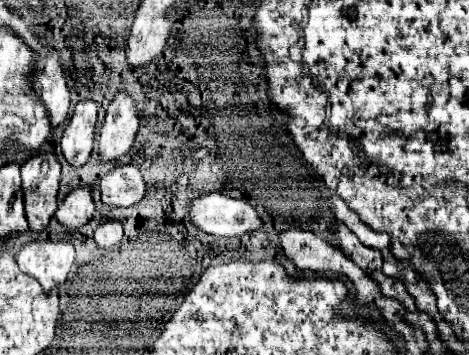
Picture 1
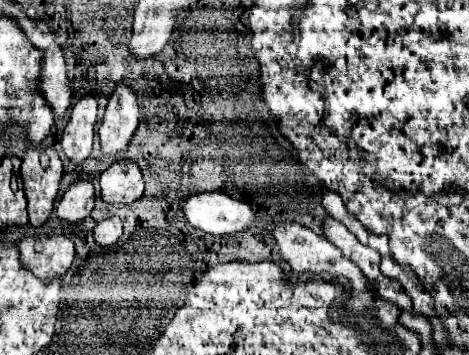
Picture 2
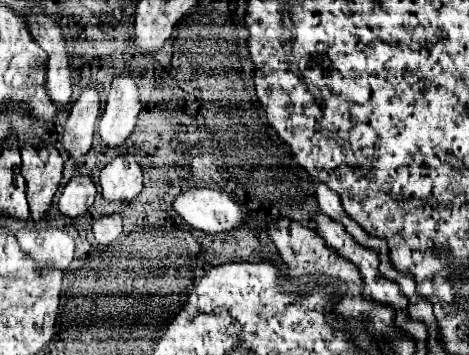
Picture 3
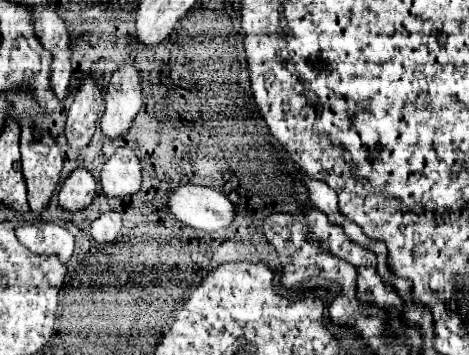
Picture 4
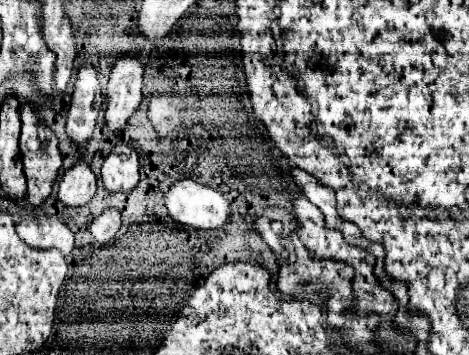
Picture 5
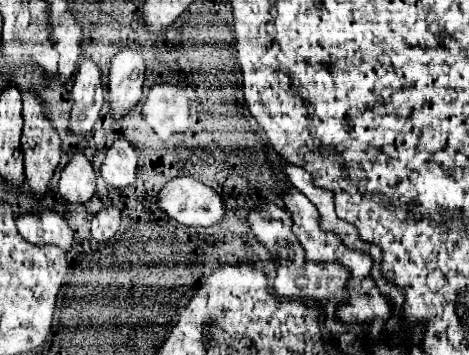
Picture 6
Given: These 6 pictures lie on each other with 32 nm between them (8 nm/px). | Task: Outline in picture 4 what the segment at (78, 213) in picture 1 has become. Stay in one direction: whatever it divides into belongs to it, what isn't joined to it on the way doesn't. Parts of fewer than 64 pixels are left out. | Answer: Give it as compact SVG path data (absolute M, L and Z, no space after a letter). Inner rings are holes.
M86 168L72 170L60 186L58 200L66 210L86 208L96 196L96 180Z

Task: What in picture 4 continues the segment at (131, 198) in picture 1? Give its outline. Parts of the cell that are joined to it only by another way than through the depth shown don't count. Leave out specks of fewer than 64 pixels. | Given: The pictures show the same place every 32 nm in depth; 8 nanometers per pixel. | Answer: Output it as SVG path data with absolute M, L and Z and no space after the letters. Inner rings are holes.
M120 146L114 152L114 156L110 156L104 162L104 168L100 172L100 182L102 190L108 196L130 196L138 192L142 176L136 154L130 148Z

